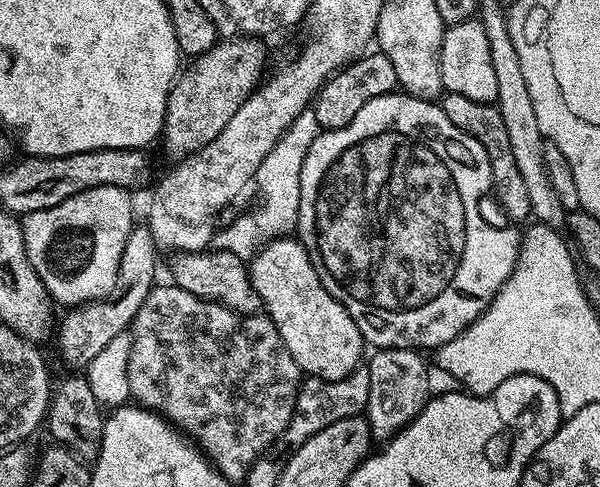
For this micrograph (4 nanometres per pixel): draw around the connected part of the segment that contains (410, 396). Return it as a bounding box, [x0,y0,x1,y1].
[366,349,426,440]

